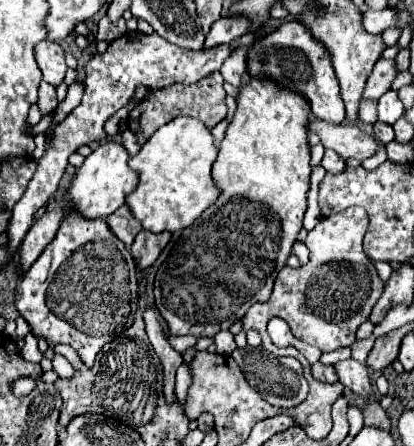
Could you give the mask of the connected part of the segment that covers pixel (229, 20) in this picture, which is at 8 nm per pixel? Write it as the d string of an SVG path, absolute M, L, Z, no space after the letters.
M222 17L216 21L216 25L210 27L210 33L204 41L204 49L214 49L218 45L230 43L236 37L244 35L248 31L250 23L244 17Z

